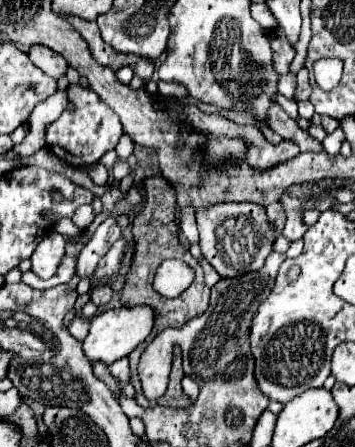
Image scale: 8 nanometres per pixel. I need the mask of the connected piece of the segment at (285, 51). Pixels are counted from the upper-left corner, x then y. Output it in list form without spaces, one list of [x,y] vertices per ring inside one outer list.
[[[275,27],[275,33],[271,33],[271,41],[275,51],[275,65],[277,65],[275,69],[277,73],[285,75],[289,72],[290,62],[293,61],[296,51],[289,45],[287,38],[283,37],[283,31],[279,27]]]

